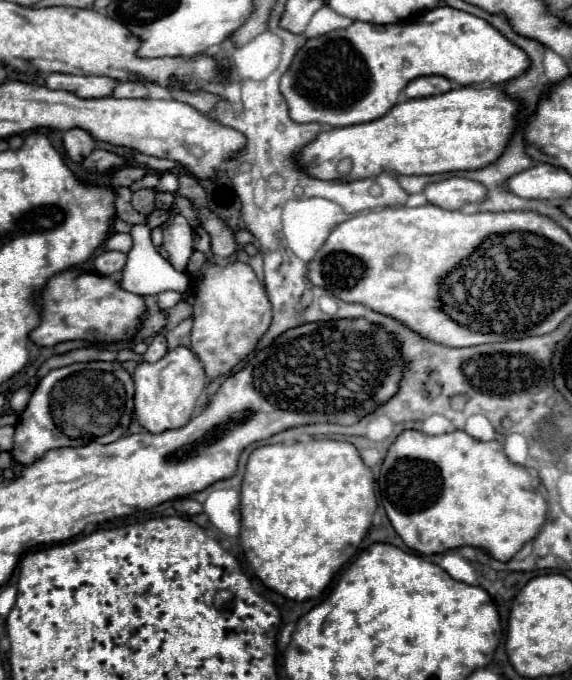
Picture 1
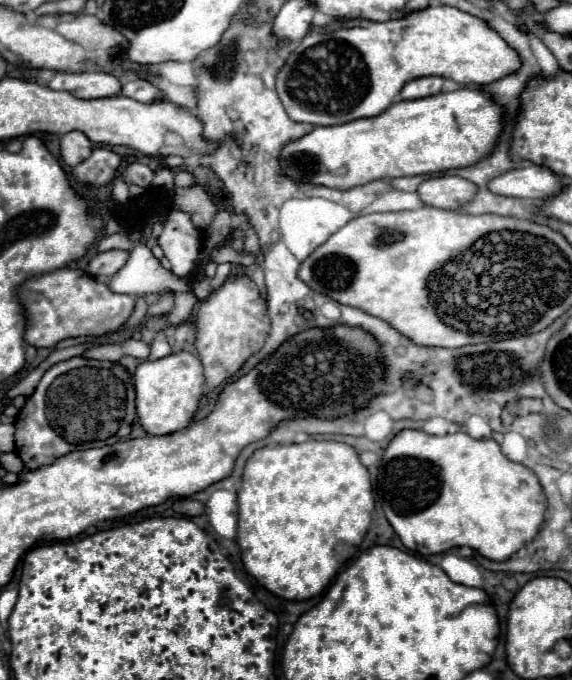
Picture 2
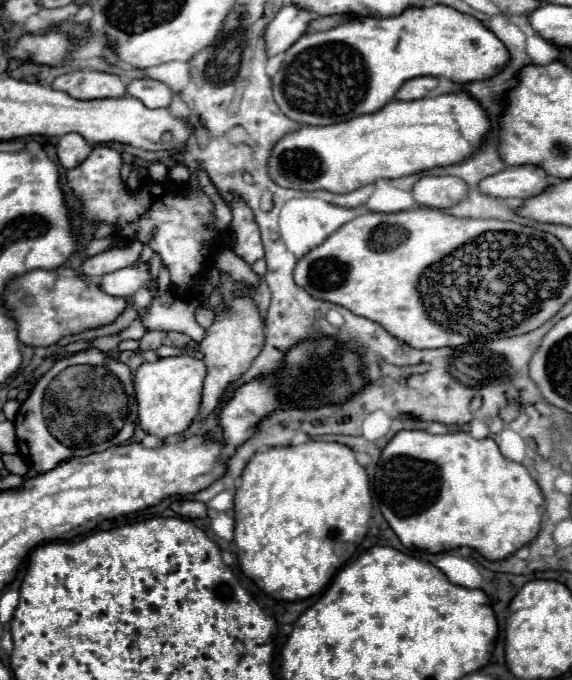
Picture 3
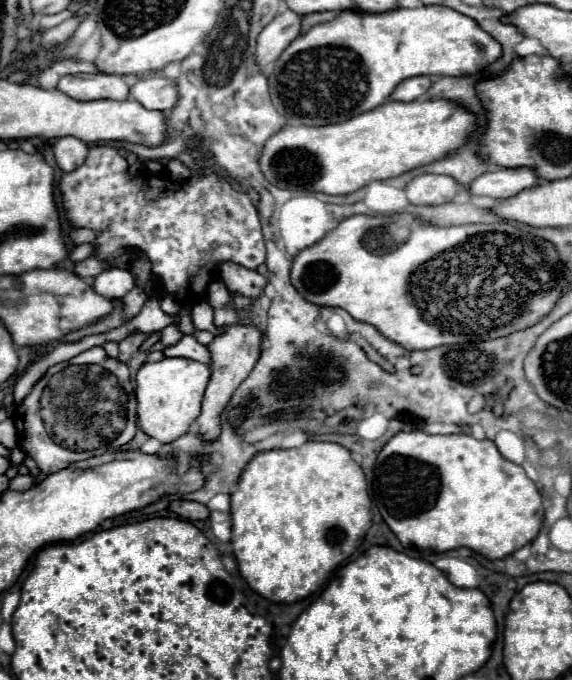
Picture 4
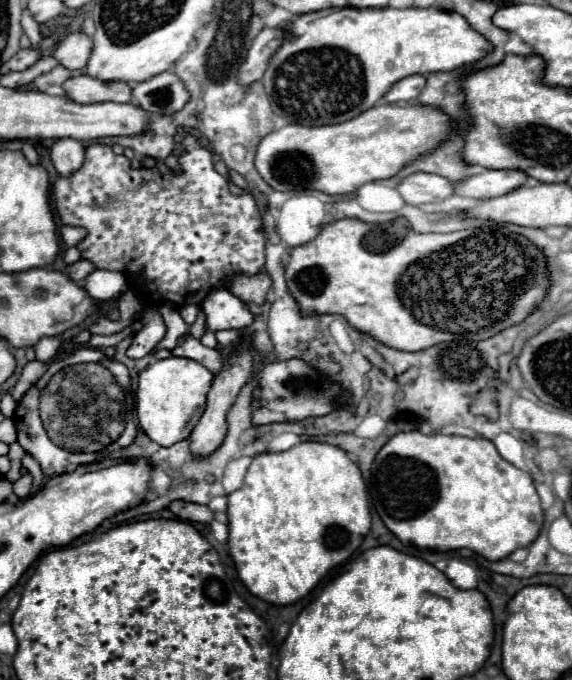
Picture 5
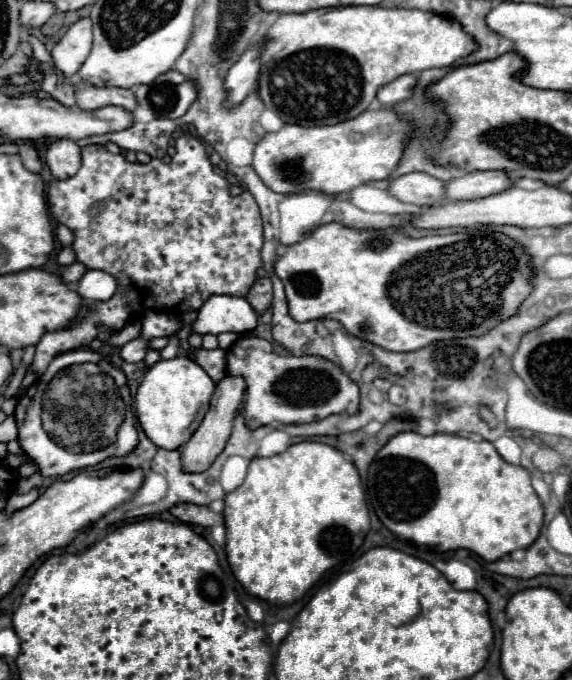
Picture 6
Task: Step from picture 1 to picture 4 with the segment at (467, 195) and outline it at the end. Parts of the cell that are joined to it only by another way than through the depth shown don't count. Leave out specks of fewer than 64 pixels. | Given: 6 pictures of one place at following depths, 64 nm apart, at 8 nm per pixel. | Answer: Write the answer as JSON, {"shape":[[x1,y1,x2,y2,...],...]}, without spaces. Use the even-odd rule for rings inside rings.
{"shape":[[420,174,412,178,404,188,410,204,418,204,418,206,446,204,460,190,462,186,456,180,452,180,450,176,440,176,440,174]]}

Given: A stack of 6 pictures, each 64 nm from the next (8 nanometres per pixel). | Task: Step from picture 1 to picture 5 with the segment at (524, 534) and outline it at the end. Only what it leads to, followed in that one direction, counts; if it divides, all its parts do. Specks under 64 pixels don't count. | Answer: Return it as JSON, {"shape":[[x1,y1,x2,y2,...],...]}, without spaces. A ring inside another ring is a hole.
{"shape":[[444,426,438,432,442,434,424,436,418,430,400,432,390,438,388,444,378,452,372,464,368,492,386,528,394,532,404,544,413,544,418,548,437,552,470,548,486,560,502,560,514,550,532,544,540,532,540,526,543,525,542,520,544,523,544,511,532,477,528,472,520,470,524,468,522,442,506,432,496,436,494,444,486,438,462,438,472,434,468,428,462,426]]}

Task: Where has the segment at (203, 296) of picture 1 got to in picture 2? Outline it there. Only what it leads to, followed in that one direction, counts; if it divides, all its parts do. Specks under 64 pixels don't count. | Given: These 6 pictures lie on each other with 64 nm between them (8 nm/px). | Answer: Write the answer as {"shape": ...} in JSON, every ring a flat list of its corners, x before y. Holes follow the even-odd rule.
{"shape":[[238,276,236,280,226,280,218,290,214,290,196,314,196,350,204,364,206,394,210,394,224,380,232,378,250,356,260,352,266,336,266,302,260,298,260,292,250,278]]}

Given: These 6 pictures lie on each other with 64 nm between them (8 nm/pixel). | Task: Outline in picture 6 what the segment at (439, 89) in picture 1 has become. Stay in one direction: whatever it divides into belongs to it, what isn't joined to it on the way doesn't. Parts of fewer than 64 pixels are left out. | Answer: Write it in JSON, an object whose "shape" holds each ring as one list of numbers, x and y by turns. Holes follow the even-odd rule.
{"shape":[[404,74,404,76,398,76,396,80,384,84,378,88,378,94,376,98,386,106,394,106,406,98,410,98,412,94,412,86,416,84,416,74]]}

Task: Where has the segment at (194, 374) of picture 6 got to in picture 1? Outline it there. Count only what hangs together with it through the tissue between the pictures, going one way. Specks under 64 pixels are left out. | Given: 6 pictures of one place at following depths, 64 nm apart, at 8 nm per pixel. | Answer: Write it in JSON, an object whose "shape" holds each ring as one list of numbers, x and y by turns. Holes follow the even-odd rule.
{"shape":[[190,348,170,350,158,362,140,362,134,370,134,414,140,426,152,434,182,428,194,414,200,392,206,388,206,374]]}

